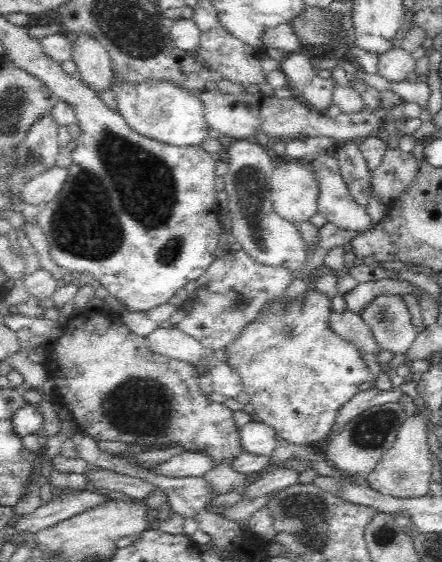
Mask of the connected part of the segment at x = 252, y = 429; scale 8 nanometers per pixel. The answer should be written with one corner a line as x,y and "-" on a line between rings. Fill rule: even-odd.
262,420
249,421
239,429
240,443
244,451
270,457
278,443
274,428

